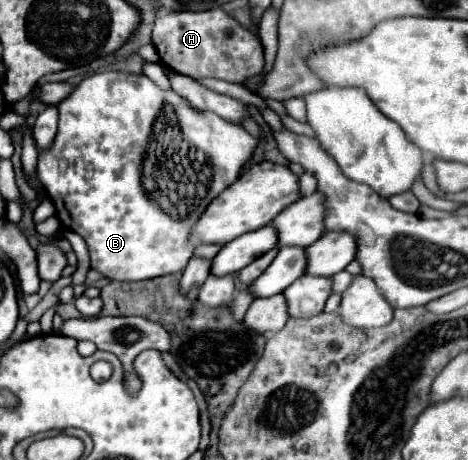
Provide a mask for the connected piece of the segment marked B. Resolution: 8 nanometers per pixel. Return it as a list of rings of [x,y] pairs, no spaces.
[[[101,72],[97,76],[85,78],[65,100],[59,102],[59,132],[55,136],[53,146],[47,152],[39,154],[37,176],[39,176],[41,184],[43,184],[43,188],[47,190],[51,202],[57,208],[59,222],[65,228],[77,232],[87,242],[87,250],[89,250],[89,256],[91,256],[91,268],[93,270],[101,272],[109,280],[147,280],[147,278],[157,278],[157,276],[165,276],[165,274],[171,274],[171,272],[181,272],[185,268],[185,264],[189,262],[189,258],[193,254],[193,248],[195,248],[189,242],[189,232],[191,232],[193,224],[197,222],[201,212],[207,208],[207,204],[221,190],[225,190],[229,184],[233,184],[239,178],[243,166],[247,164],[247,160],[251,160],[255,148],[257,148],[257,138],[253,138],[243,126],[231,124],[231,122],[227,122],[227,120],[223,120],[223,118],[219,118],[219,116],[215,116],[211,112],[197,112],[195,108],[189,106],[189,102],[185,98],[181,98],[175,92],[163,92],[157,84],[153,84],[143,74]]]

